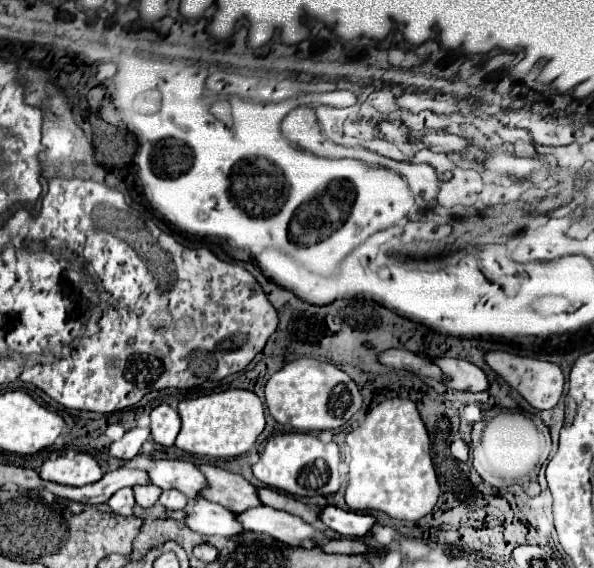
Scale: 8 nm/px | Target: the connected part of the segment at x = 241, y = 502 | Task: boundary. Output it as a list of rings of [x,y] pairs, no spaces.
[[[201,464],[199,468],[209,484],[209,488],[205,488],[205,498],[209,502],[217,502],[231,512],[243,512],[261,504],[255,486],[241,474],[233,474],[211,464]]]

